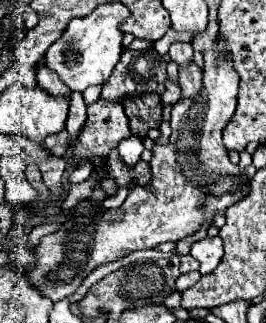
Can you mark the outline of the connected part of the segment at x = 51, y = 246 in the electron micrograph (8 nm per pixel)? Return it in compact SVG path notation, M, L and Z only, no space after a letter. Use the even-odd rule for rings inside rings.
M216 36L216 42L212 50L204 52L204 88L200 96L192 98L182 98L172 106L172 134L170 142L166 146L154 146L152 148L152 190L136 186L126 202L118 210L104 210L104 214L98 220L78 220L70 218L66 224L54 232L48 234L40 240L36 248L38 264L34 270L28 272L30 282L38 288L38 292L52 302L58 302L78 290L78 286L84 282L84 278L96 270L102 264L120 260L128 256L134 250L146 250L146 248L156 248L162 242L168 240L182 240L186 236L192 236L202 224L214 224L216 214L226 214L226 210L240 202L248 194L248 184L244 174L240 172L238 166L234 166L228 160L228 150L222 144L222 132L224 124L232 118L232 112L236 108L236 94L238 94L238 76L236 70L232 68L232 60L228 60L228 52L216 52L220 36Z

